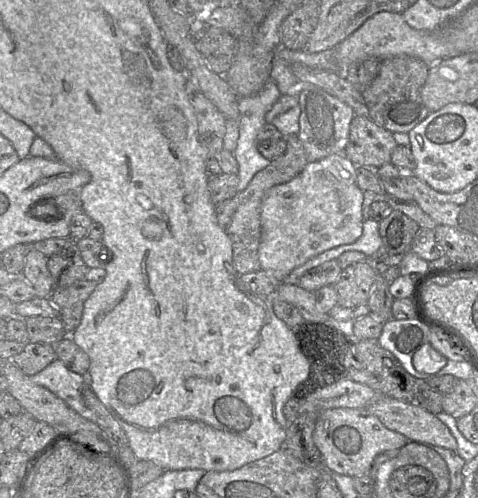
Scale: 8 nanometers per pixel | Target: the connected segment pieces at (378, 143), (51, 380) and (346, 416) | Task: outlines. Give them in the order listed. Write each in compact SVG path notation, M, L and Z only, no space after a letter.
M355 115L344 154L356 166L378 169L391 162L397 145L393 133L378 126L369 117Z
M56 358L44 370L29 377L32 382L46 387L64 400L78 414L97 424L98 415L84 404L82 397L86 375L69 370L60 359Z
M333 408L322 411L319 414L315 423L315 428L313 431L313 441L322 455L323 466L326 469L328 469L332 474L340 474L350 477L362 477L367 475L367 472L372 464L373 459L379 452L385 450L398 450L407 445L408 442L413 442L409 441L404 435L396 431L391 431L388 428L386 428L376 416L370 414L366 409L355 409L355 408Z

